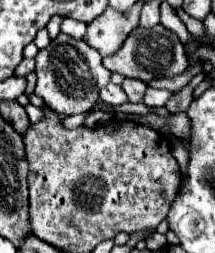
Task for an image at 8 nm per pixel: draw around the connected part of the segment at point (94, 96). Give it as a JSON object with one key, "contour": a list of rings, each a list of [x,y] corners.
{"contour":[[[60,34],[46,50],[38,52],[36,76],[36,96],[40,96],[48,106],[52,106],[52,110],[64,116],[90,112],[100,98],[100,88],[110,82],[110,70],[104,68],[102,56],[84,40],[72,40],[64,34]]]}

